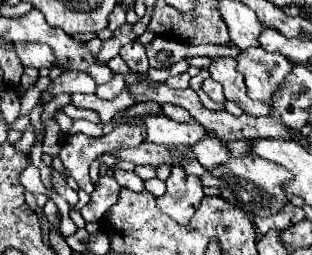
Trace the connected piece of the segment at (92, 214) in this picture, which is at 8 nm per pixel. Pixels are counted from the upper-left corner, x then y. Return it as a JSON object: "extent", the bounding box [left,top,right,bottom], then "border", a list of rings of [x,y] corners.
{"extent":[80,175,120,223],"border":[[[104,175],[98,179],[98,187],[94,189],[94,193],[90,195],[90,201],[80,209],[84,221],[92,221],[92,223],[98,223],[102,219],[102,215],[118,201],[118,193],[120,193],[120,185]]]}

